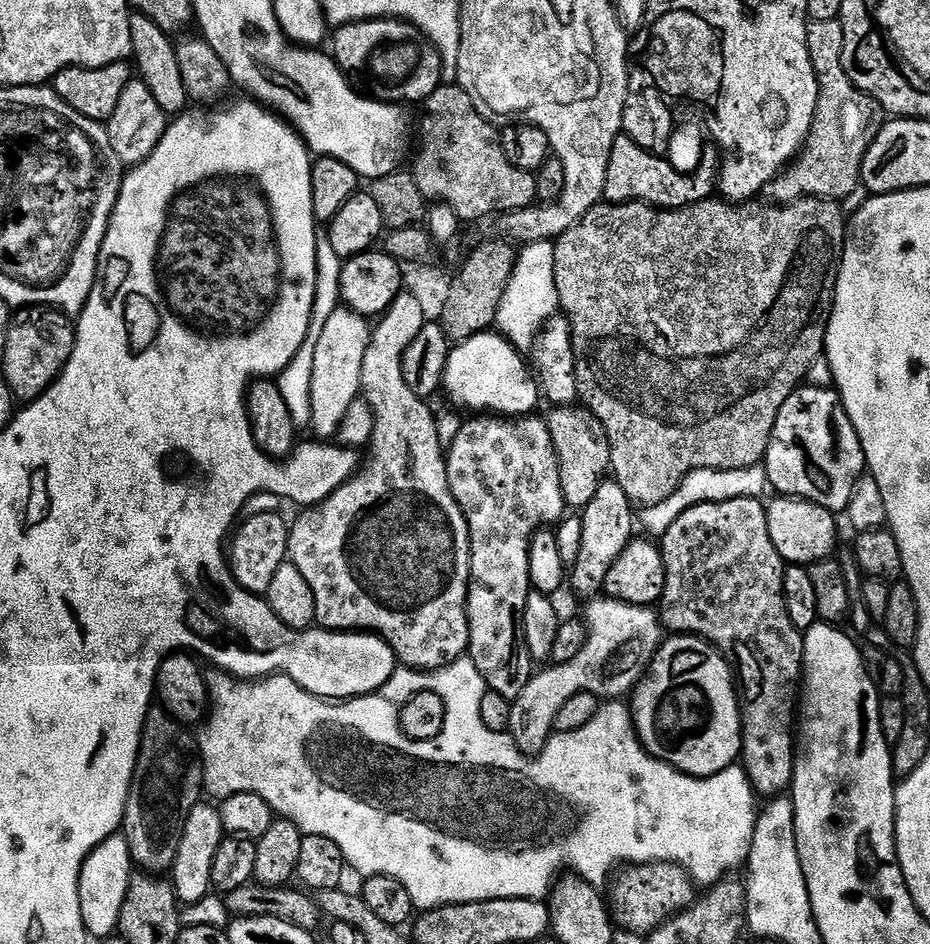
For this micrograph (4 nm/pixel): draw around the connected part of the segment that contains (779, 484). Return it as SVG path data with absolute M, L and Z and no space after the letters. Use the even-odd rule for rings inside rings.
M801 386L792 392L790 398L786 398L782 410L778 410L768 453L764 455L762 463L768 471L769 485L773 489L777 488L781 497L808 500L833 514L847 513L850 494L854 494L854 486L865 475L866 465L862 442L850 422L839 392L832 388L811 386Z

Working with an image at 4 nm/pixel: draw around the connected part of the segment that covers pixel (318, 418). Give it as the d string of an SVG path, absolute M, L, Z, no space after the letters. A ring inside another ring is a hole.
M347 306L336 308L326 318L318 346L314 346L314 370L310 374L310 431L317 441L328 442L337 435L351 404L361 395L362 358L366 358L371 337L369 321Z

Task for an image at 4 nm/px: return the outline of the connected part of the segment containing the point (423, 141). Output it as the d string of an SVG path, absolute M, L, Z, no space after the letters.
M441 83L439 88L423 101L424 117L420 120L420 149L416 152L416 165L410 168L422 190L424 199L429 202L448 204L450 210L461 222L484 220L487 216L503 217L509 212L520 212L523 208L537 203L536 177L533 173L515 168L502 150L500 132L491 124L493 121L478 107L475 100L459 83Z

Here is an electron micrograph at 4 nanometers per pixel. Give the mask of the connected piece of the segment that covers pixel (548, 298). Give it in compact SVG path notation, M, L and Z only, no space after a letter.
M534 240L519 249L514 274L510 274L506 294L502 294L494 325L495 331L505 336L515 348L531 349L541 328L557 315L560 308L558 286L554 282L555 249L556 245L551 240Z

